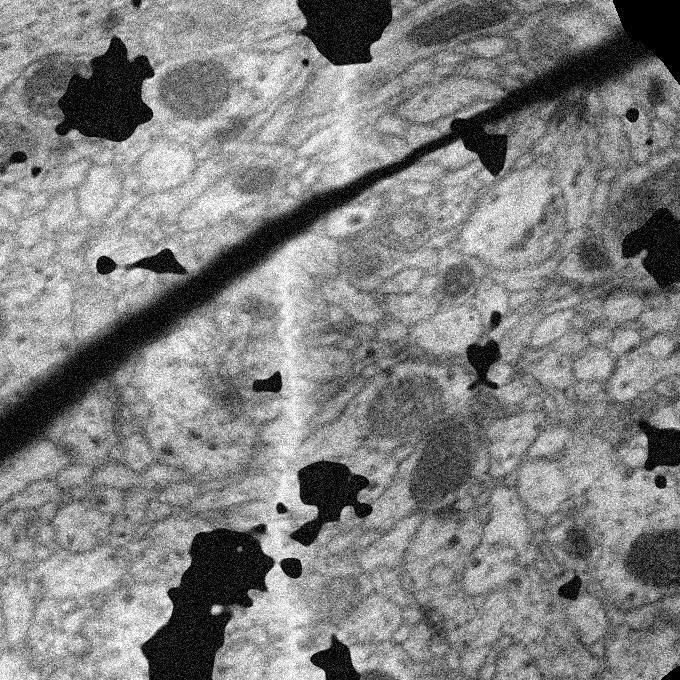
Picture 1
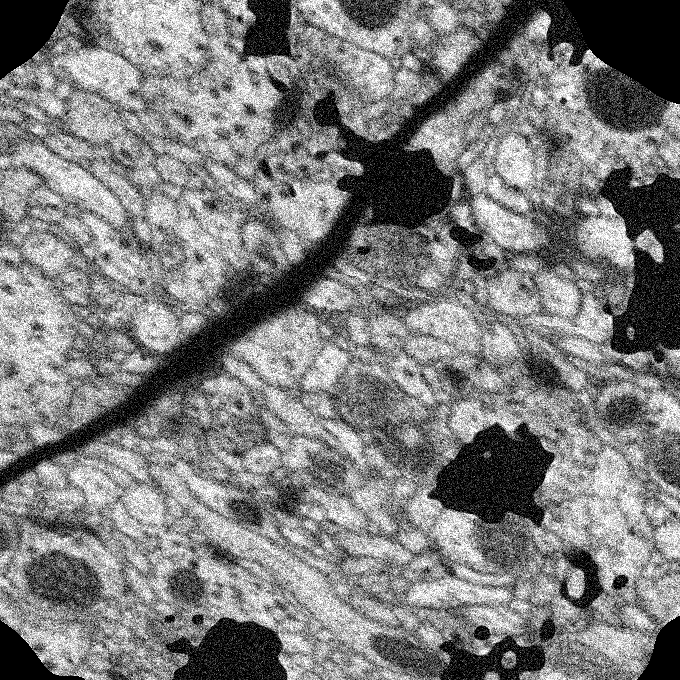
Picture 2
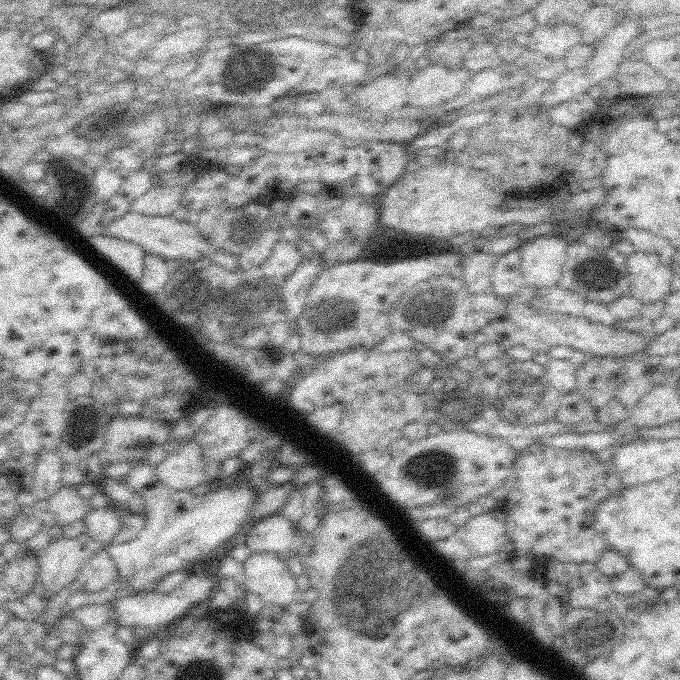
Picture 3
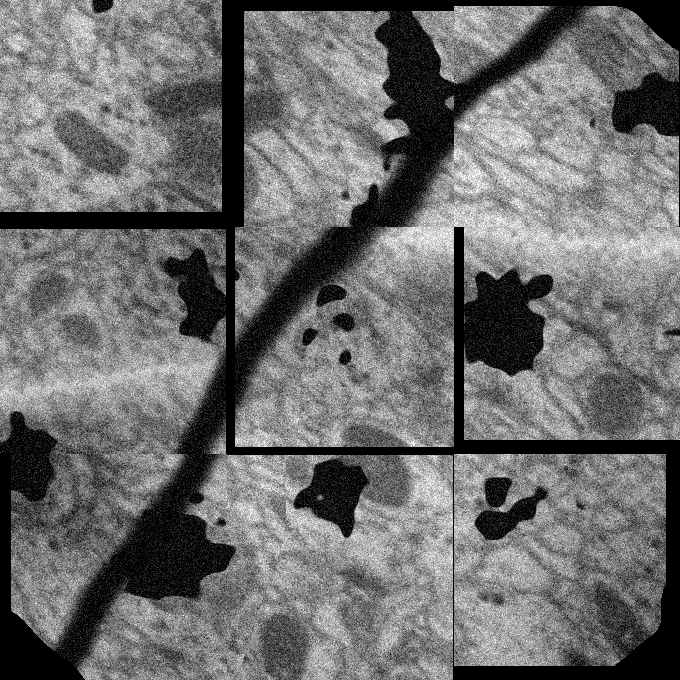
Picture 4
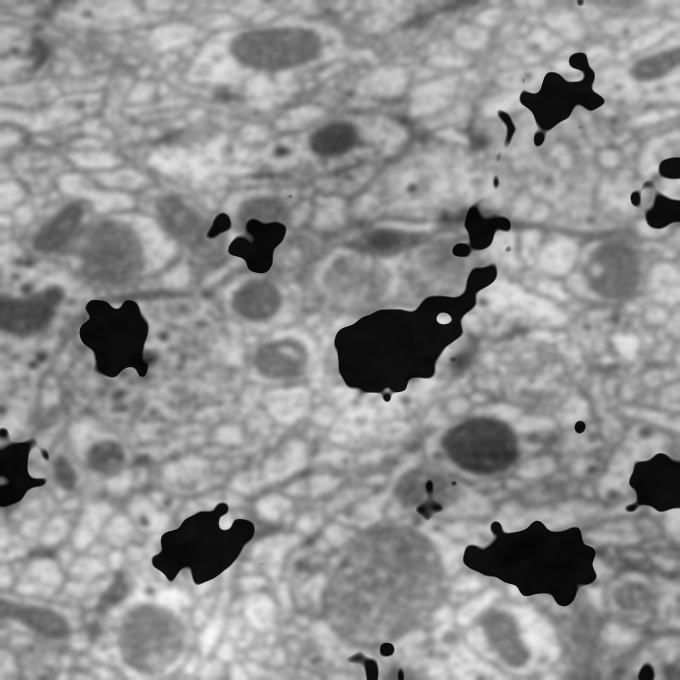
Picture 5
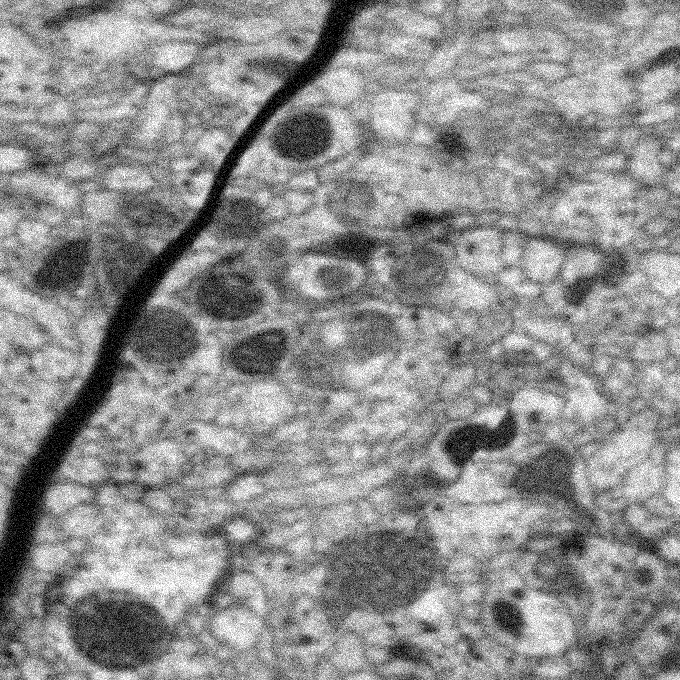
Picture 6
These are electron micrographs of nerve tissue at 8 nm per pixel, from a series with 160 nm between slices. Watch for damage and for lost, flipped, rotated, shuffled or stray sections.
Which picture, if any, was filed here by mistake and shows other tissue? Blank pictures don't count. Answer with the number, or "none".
none

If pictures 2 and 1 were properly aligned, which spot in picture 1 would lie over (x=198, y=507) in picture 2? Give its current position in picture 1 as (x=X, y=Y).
(x=221, y=176)

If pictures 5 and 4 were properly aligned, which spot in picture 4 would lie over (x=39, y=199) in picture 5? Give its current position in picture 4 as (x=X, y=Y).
(x=183, y=64)

